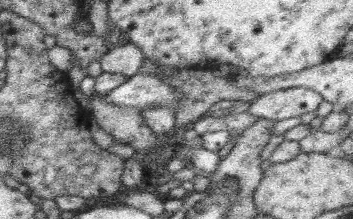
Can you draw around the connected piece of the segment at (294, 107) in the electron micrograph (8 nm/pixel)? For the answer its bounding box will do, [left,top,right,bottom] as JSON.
[247,88,322,122]

